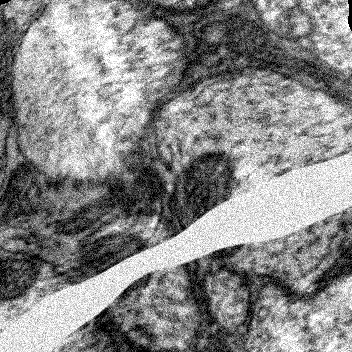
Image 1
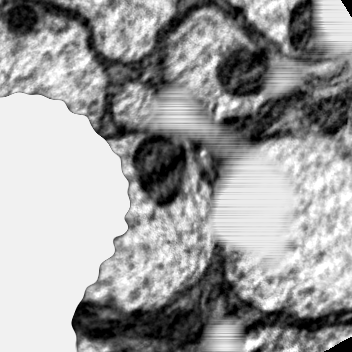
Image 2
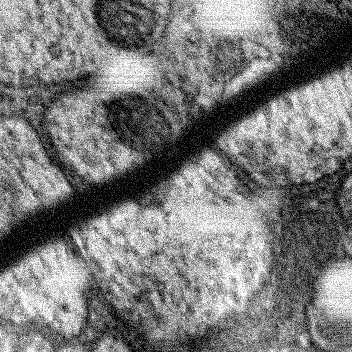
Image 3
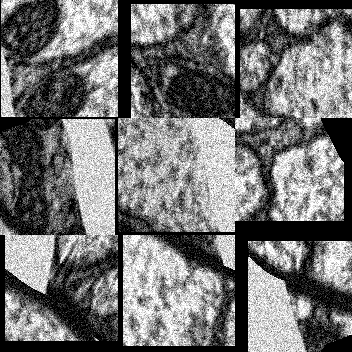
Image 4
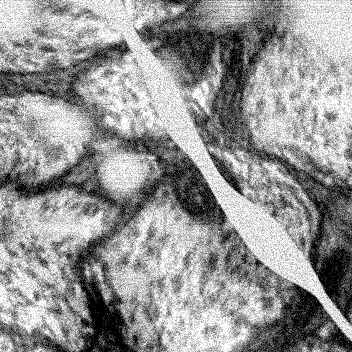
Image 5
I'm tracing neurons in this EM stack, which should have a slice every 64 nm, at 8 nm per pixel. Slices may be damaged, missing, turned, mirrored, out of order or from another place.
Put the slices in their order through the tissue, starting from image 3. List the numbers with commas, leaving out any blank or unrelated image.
3, 4, 1, 2, 5

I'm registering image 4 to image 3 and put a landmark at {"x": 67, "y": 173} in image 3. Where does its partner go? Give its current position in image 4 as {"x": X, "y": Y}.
{"x": 266, "y": 203}

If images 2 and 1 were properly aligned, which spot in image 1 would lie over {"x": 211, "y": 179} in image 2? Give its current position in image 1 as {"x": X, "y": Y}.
{"x": 158, "y": 159}

